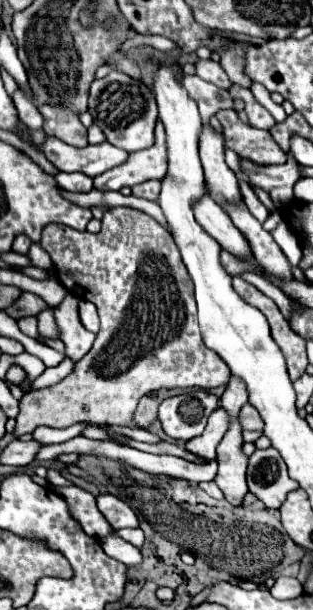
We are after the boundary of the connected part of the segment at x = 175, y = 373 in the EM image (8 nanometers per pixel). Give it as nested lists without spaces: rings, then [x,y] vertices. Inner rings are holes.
[[[112,207],[104,211],[100,233],[78,231],[60,223],[50,223],[42,231],[40,245],[54,261],[56,277],[68,289],[68,293],[92,301],[98,307],[100,331],[92,349],[76,363],[74,371],[66,379],[40,391],[24,393],[20,399],[20,413],[16,417],[16,437],[32,433],[38,425],[62,429],[82,421],[94,425],[112,423],[140,429],[134,423],[134,411],[140,397],[146,393],[164,387],[212,389],[228,385],[230,369],[226,369],[226,363],[214,351],[202,345],[200,331],[196,327],[194,291],[186,267],[178,257],[178,247],[174,245],[170,233],[156,219],[132,207]]]

